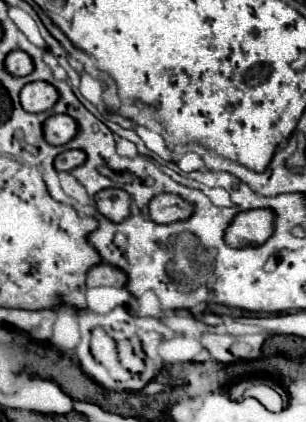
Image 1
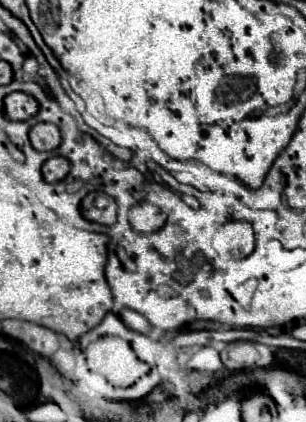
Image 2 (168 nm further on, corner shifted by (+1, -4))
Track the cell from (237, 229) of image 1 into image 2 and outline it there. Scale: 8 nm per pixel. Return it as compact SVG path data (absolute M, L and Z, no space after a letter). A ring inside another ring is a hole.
M232 220L222 224L214 234L214 248L222 258L244 258L254 250L254 228L250 222Z

